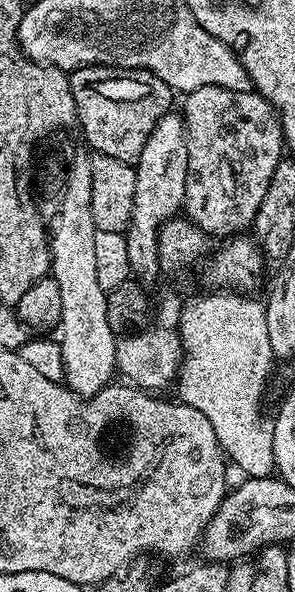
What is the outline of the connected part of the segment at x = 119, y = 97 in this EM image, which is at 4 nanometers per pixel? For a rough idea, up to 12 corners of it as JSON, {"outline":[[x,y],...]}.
{"outline":[[141,68],[70,73],[86,147],[134,166],[172,111]]}

